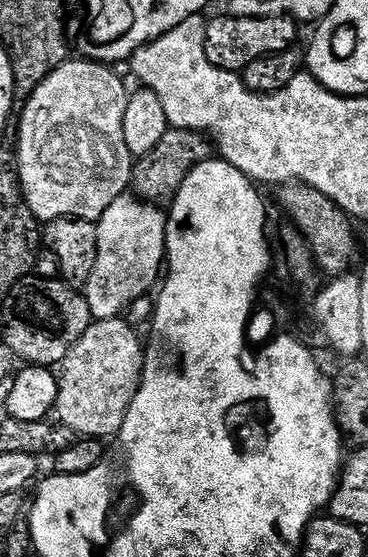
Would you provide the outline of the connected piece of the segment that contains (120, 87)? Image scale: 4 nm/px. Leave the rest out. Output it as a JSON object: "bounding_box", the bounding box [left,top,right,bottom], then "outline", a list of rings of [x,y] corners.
{"bounding_box":[18,61,134,221],"outline":[[[69,61],[63,63],[38,89],[34,89],[27,96],[24,112],[20,115],[20,147],[18,146],[18,170],[20,173],[20,188],[24,190],[24,200],[28,208],[36,214],[37,220],[51,221],[54,219],[91,219],[98,221],[118,197],[125,194],[132,187],[132,173],[134,170],[134,156],[130,149],[126,149],[126,137],[122,133],[122,117],[126,117],[126,105],[130,94],[129,88],[124,88],[124,83],[115,75],[111,66],[91,61]]]}

